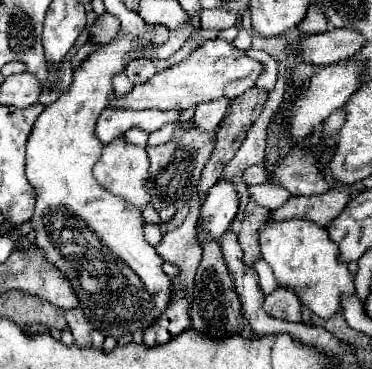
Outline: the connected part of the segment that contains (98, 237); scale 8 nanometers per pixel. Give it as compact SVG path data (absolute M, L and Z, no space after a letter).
M118 31L110 43L98 47L92 55L88 55L88 59L74 71L72 85L36 119L26 147L26 177L36 189L36 211L30 221L36 229L36 245L44 249L46 257L60 271L66 273L88 321L94 323L94 327L98 327L104 335L112 335L116 339L128 331L134 333L152 325L152 321L160 317L166 309L172 291L172 279L164 275L162 259L158 257L156 249L144 239L142 213L134 205L128 205L122 197L116 197L100 187L92 175L92 167L100 159L104 147L94 135L94 125L98 115L114 97L112 77L128 67L128 63L132 61L132 51L140 51L152 45L154 41L150 39L150 33L146 33L144 37L132 37L126 31Z

